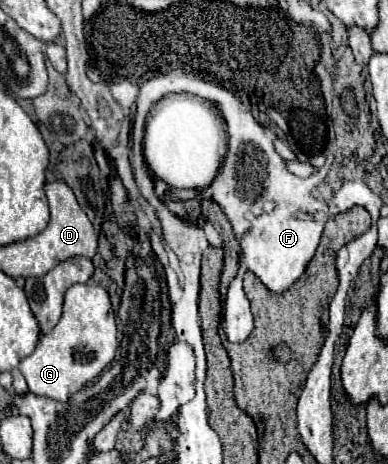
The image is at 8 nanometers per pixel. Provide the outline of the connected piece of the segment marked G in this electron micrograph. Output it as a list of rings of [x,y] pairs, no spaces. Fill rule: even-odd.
[[[74,284],[66,292],[60,322],[48,334],[40,336],[38,346],[30,356],[20,360],[20,372],[32,394],[66,402],[70,394],[96,380],[96,376],[113,362],[118,346],[116,316],[108,292],[102,286]],[[76,354],[86,358],[78,360]]]

